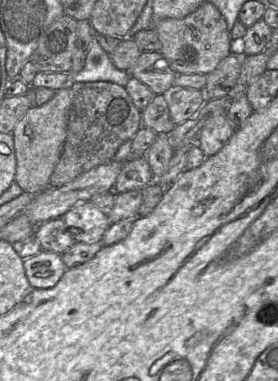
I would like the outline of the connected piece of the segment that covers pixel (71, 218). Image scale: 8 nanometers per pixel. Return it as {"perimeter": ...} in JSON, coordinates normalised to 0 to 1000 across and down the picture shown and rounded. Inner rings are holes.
{"perimeter":[[[324,528],[273,535],[219,572],[270,635],[313,640],[363,633],[396,593],[388,567]]]}

